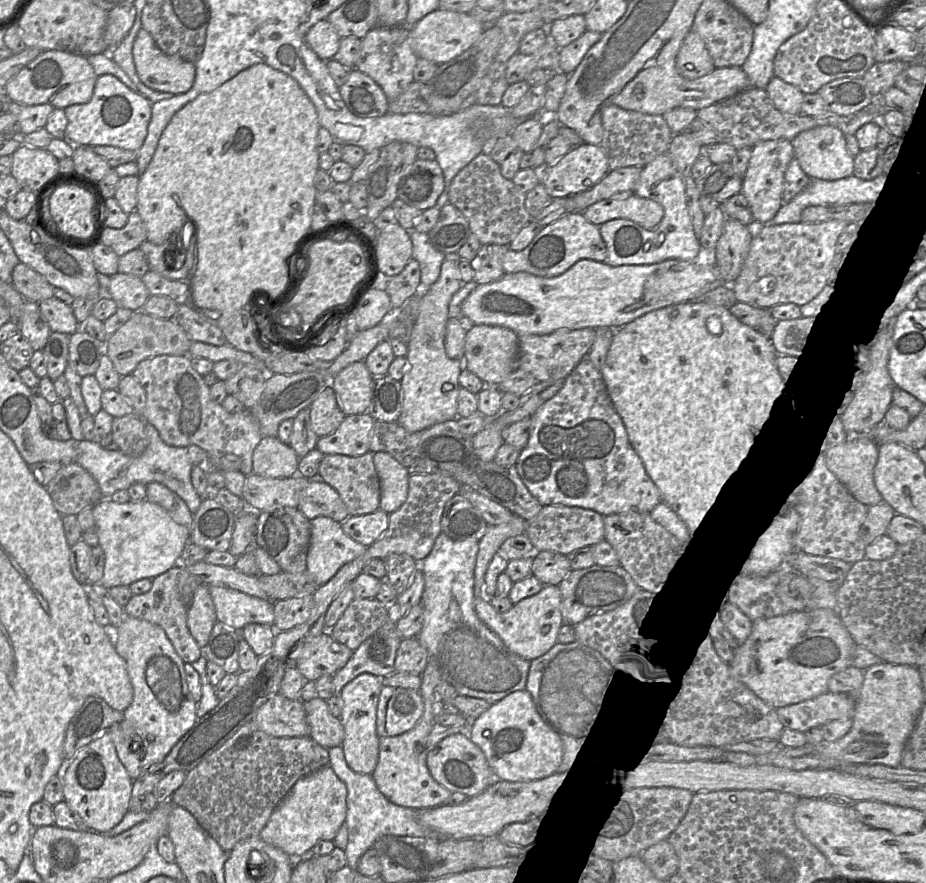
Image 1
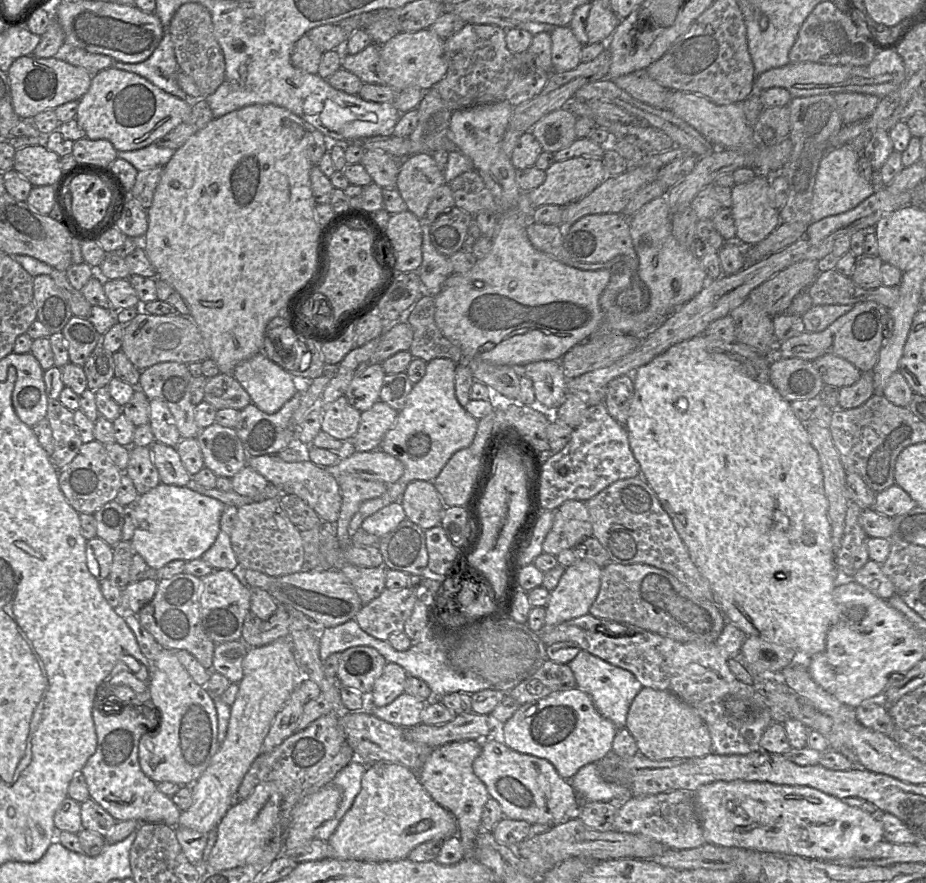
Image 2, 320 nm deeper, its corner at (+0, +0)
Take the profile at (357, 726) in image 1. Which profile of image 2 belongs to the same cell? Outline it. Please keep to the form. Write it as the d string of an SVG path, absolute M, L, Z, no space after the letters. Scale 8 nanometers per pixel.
M387 662L382 675L375 681L368 703L375 707L384 707L404 693L408 673L398 664Z

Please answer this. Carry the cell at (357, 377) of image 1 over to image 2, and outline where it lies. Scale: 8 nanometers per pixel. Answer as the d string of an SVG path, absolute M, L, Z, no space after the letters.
M381 363L368 366L351 380L344 396L360 412L370 409L379 401L385 375Z

